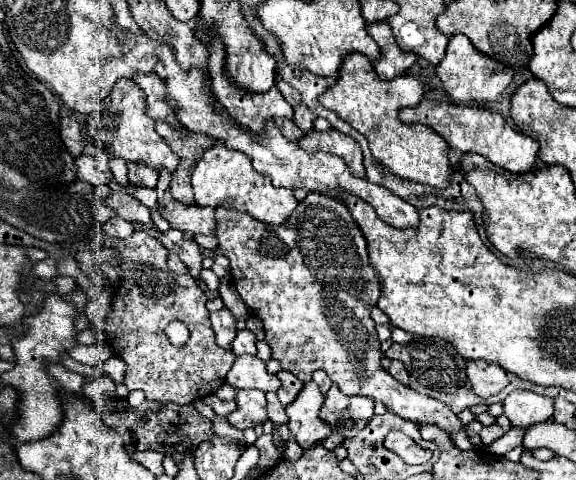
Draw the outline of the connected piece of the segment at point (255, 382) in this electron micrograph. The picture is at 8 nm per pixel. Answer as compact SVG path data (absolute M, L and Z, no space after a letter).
M238 356L226 380L234 388L256 388L262 392L276 392L280 388L280 380L266 370L258 356Z

